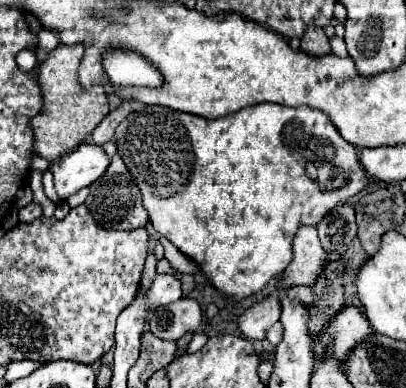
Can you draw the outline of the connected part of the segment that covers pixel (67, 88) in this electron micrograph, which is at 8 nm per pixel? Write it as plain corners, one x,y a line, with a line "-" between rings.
57,46
53,52
49,52
47,60
43,60
37,70
37,84
41,88
43,108
37,116
31,118
33,152
49,162
77,148
109,112
109,100
101,86
83,90
77,82
81,54
83,46

